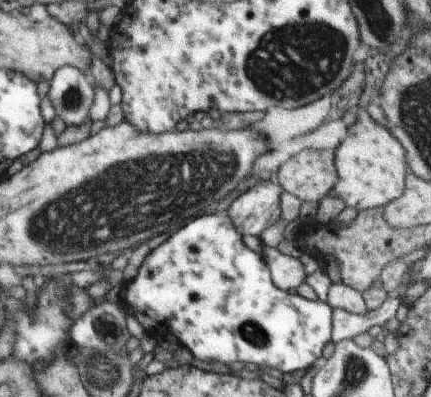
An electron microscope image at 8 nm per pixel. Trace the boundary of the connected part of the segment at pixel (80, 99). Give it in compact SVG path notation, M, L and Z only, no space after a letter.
M65 65L57 70L52 80L45 86L45 94L67 127L80 127L92 122L89 110L93 104L95 91L86 74L75 67Z

